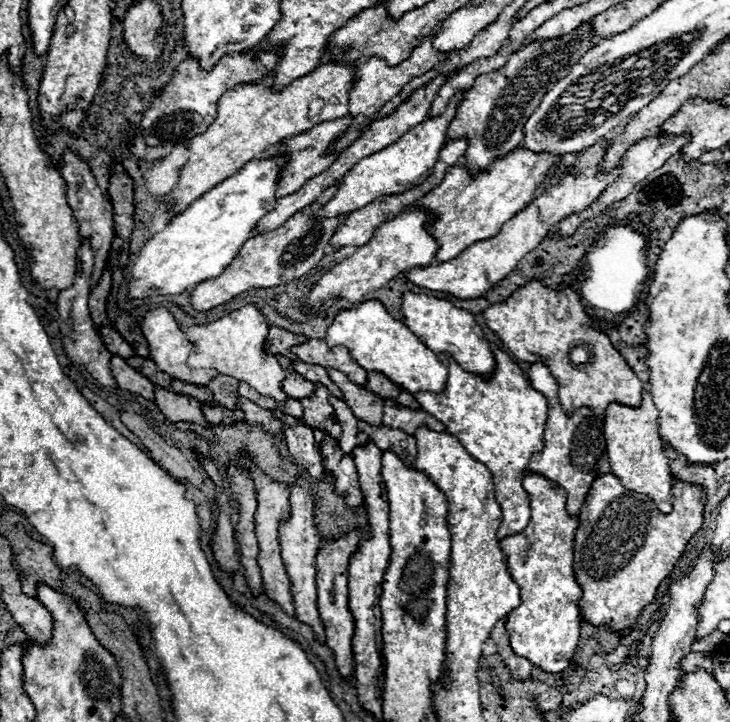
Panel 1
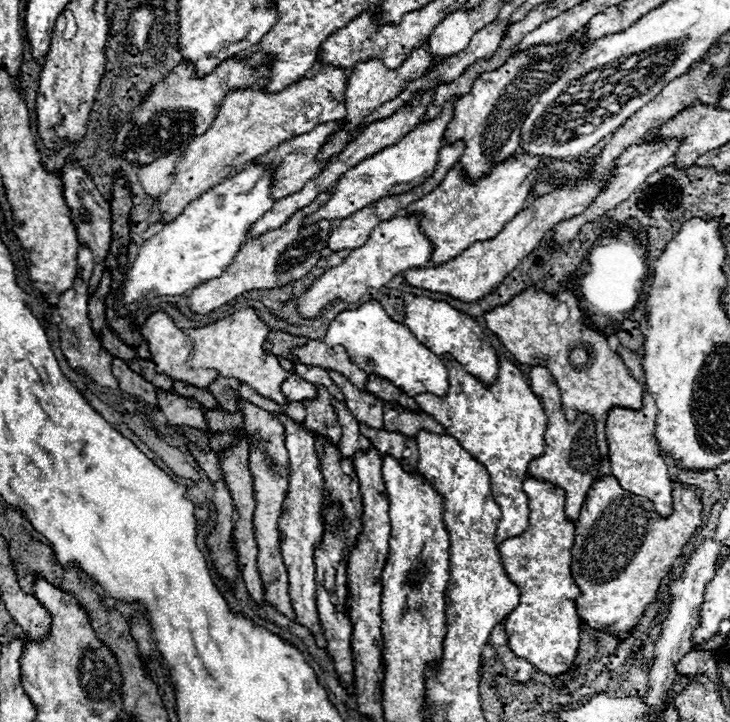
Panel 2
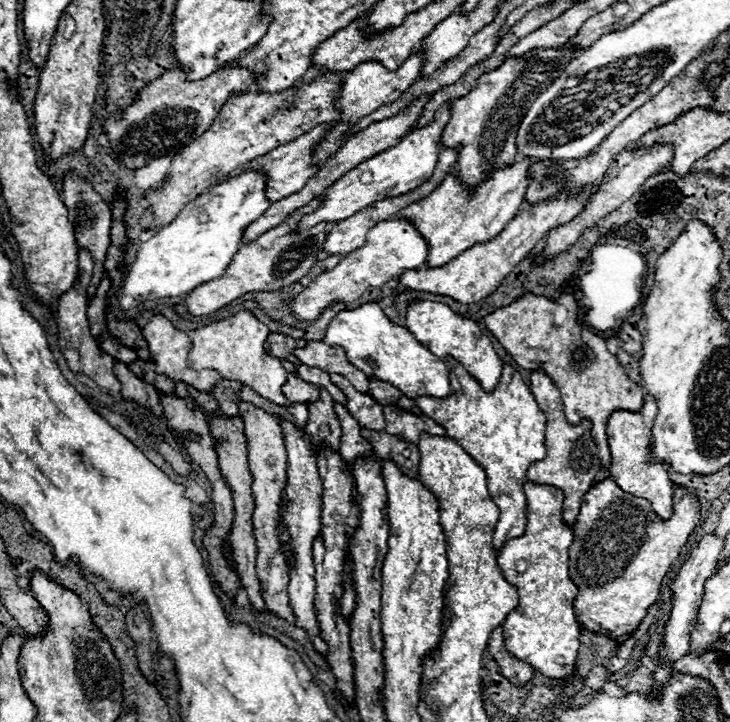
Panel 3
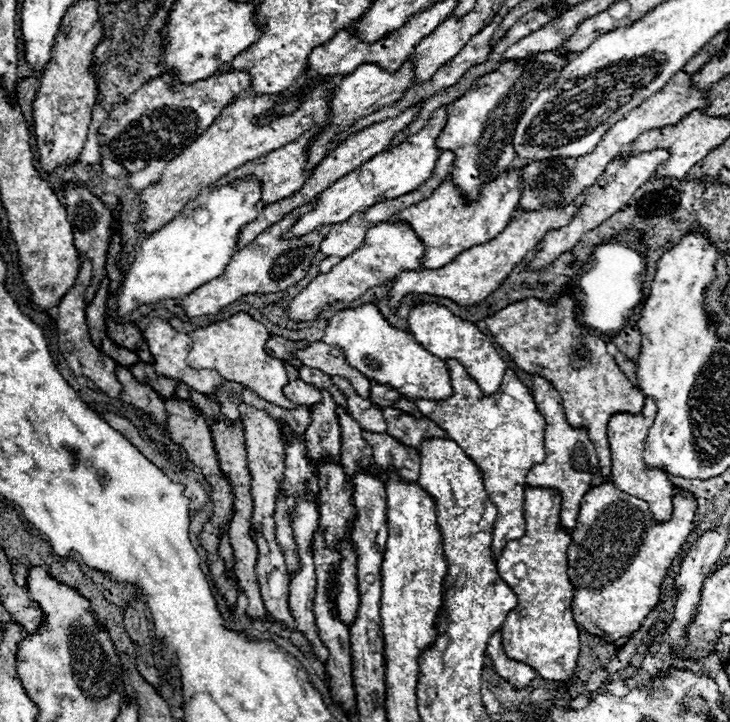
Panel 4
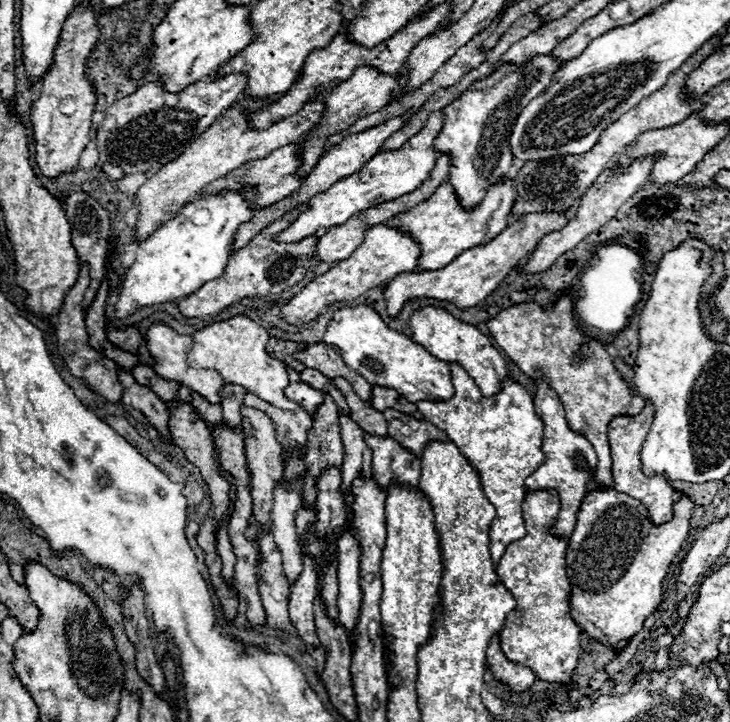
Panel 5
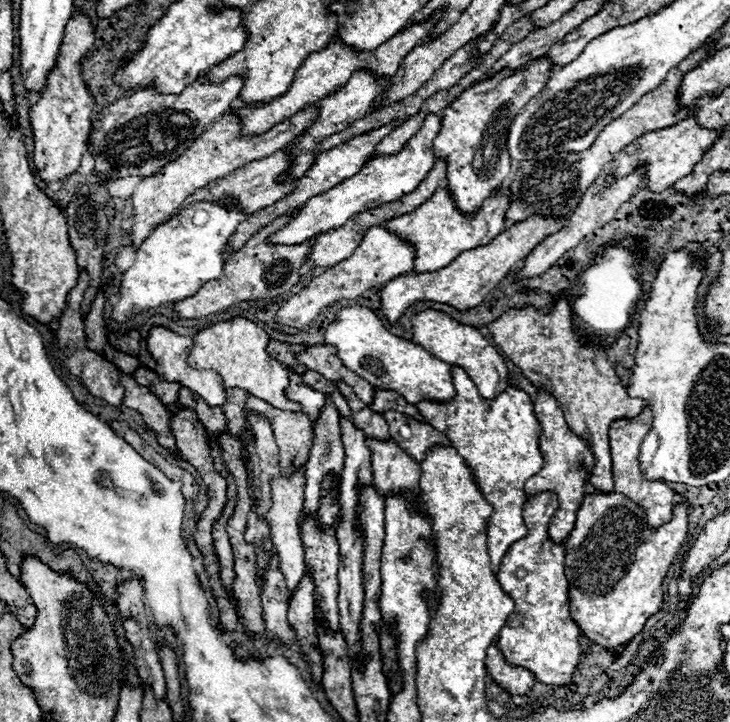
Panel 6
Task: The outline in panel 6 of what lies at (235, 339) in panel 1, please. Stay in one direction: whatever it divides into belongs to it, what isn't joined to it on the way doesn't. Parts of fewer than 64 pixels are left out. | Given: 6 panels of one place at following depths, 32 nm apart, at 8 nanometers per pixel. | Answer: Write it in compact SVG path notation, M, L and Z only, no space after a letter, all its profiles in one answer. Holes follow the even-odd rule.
M236 316L232 320L218 322L210 328L204 328L198 334L194 334L194 346L188 354L188 364L192 368L216 370L222 376L226 386L230 386L230 388L238 386L238 388L246 390L248 394L254 394L256 398L266 400L274 408L300 412L302 406L298 406L298 402L290 402L284 394L284 388L290 382L288 368L266 352L268 340L270 340L268 334L260 326L256 326L254 322L250 322L242 316Z

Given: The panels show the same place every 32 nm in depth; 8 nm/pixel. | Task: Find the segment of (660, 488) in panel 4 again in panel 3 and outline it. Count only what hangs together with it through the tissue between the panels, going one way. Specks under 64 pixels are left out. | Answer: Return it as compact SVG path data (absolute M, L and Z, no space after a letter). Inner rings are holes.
M650 394L644 396L644 406L640 412L630 410L614 410L608 418L608 446L610 446L610 476L618 480L618 486L634 496L642 496L652 502L654 512L660 518L672 516L672 490L674 484L668 478L668 468L662 462L650 462L650 432L654 426L654 418L658 414L656 402Z

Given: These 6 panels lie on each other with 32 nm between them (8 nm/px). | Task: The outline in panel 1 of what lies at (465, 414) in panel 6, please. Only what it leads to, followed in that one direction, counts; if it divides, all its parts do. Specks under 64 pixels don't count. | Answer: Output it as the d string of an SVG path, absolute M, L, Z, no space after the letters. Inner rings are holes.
M490 342L496 366L490 378L482 378L462 370L450 354L438 354L438 360L448 368L448 382L444 392L418 392L414 394L422 410L434 414L444 422L446 432L456 436L460 444L476 458L480 464L488 466L494 474L496 500L504 512L500 522L498 540L504 536L522 532L530 520L530 502L522 486L522 472L526 470L530 456L542 450L544 422L548 412L548 402L542 392L534 390L522 368L494 342Z

